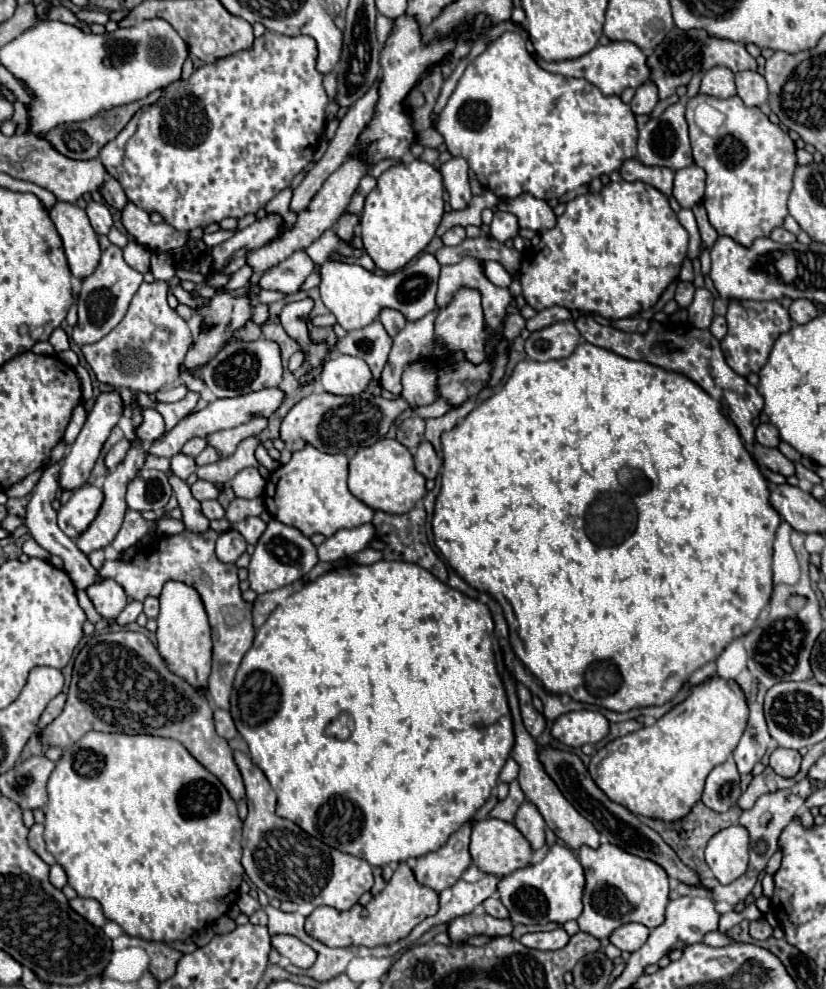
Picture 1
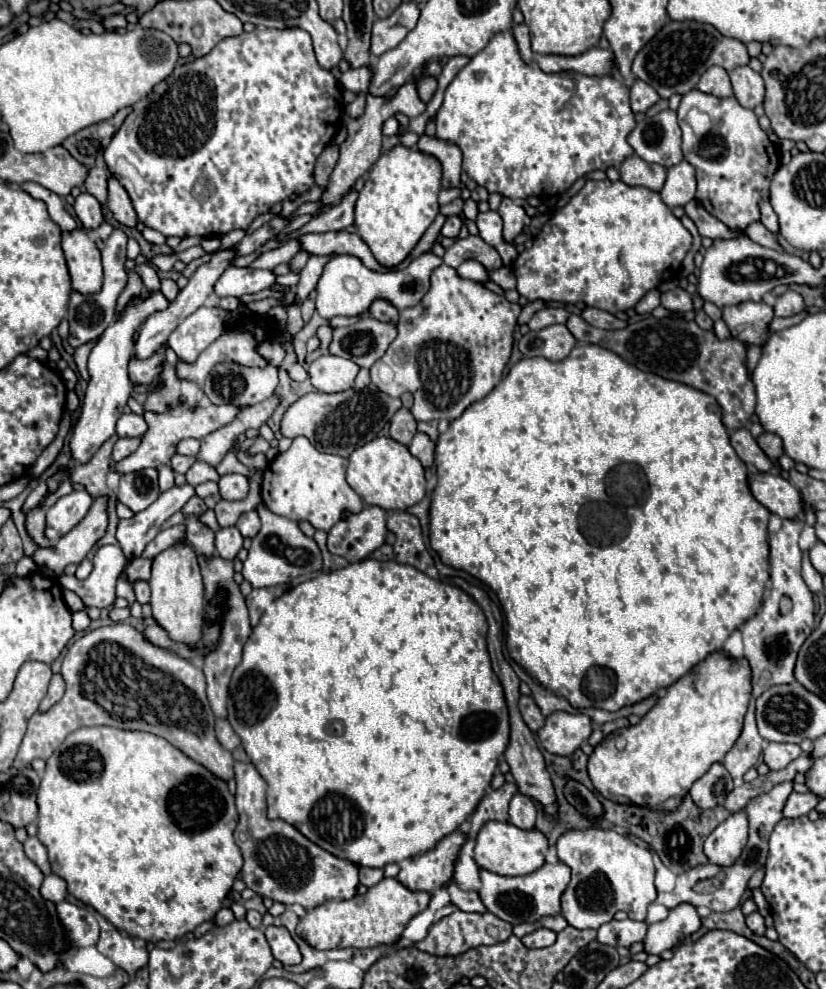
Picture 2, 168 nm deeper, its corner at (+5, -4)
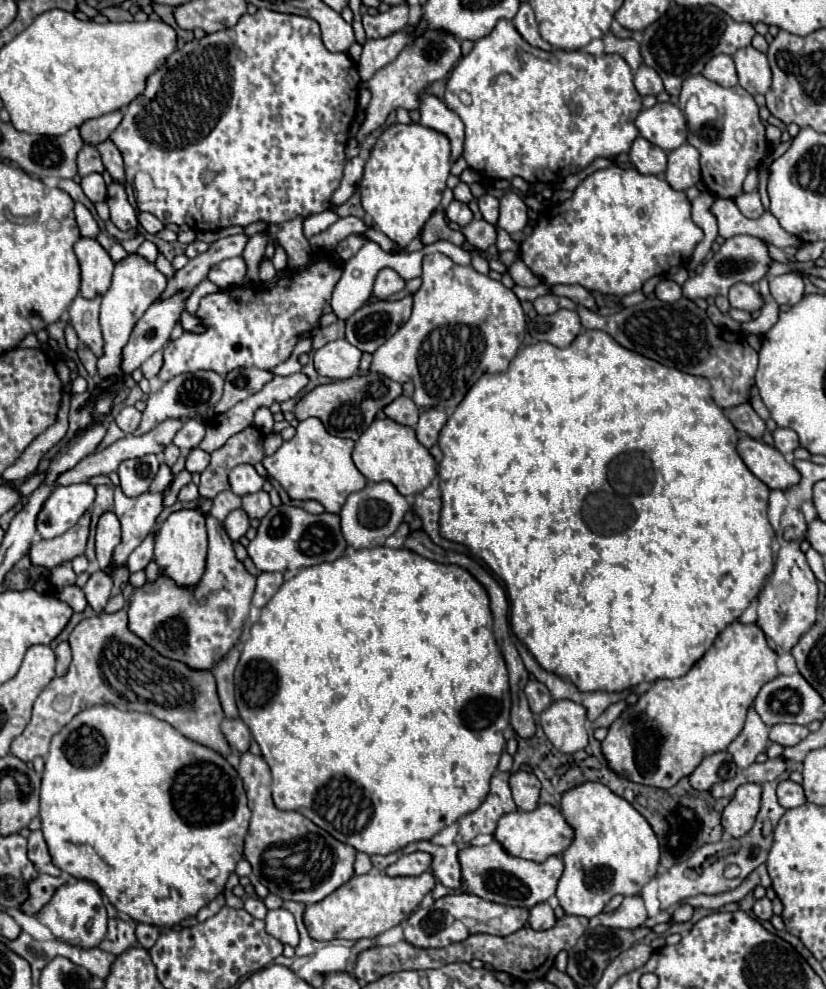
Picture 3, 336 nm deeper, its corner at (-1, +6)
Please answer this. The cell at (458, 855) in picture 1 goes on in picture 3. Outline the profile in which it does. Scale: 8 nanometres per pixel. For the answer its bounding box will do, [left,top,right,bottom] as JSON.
[385,851,433,877]

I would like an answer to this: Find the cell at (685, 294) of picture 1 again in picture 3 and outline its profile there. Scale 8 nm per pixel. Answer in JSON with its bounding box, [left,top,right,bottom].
[655,281,683,303]

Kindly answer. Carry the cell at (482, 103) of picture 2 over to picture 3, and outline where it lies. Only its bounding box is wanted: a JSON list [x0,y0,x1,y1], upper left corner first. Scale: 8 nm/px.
[445,19,641,183]

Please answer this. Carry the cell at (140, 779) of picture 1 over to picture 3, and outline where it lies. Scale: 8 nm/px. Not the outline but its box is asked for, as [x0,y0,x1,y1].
[41,705,251,927]

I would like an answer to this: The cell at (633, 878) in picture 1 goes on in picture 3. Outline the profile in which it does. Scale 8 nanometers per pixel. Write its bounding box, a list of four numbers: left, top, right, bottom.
[557,783,659,919]

